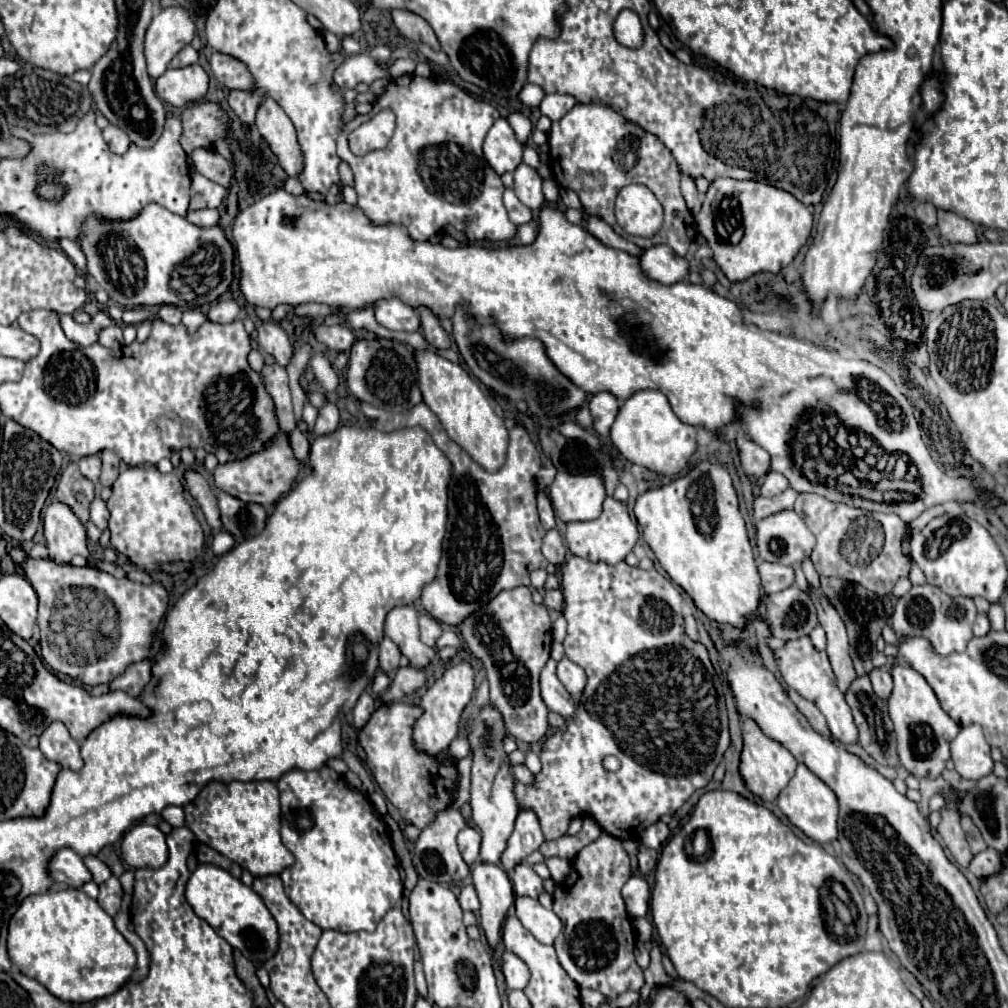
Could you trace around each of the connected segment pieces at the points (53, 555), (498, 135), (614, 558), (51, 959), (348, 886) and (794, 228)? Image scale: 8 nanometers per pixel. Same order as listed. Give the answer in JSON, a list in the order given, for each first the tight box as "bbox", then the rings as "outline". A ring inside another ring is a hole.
[{"bbox":[44,501,88,565],"outline":[[[52,501],[44,513],[44,537],[50,559],[70,565],[74,555],[88,555],[86,529],[64,503]]]},{"bbox":[484,117,522,175],"outline":[[[500,117],[488,131],[484,139],[484,157],[498,175],[514,171],[522,163],[522,145],[516,141],[506,119]]]},{"bbox":[566,497,638,563],"outline":[[[608,497],[604,501],[604,511],[594,521],[572,521],[566,525],[566,543],[570,551],[578,557],[590,559],[590,561],[604,561],[604,563],[620,563],[636,545],[638,541],[638,529],[636,523],[630,519],[628,509],[624,503],[616,501],[614,497]]]},{"bbox":[8,889,136,1003],"outline":[[[82,889],[26,897],[8,925],[8,955],[24,975],[34,977],[54,997],[68,1003],[112,995],[136,967],[130,943],[114,927],[112,917]]]},{"bbox":[276,767,402,933],"outline":[[[322,767],[320,771],[294,769],[282,775],[276,785],[282,805],[282,843],[296,857],[296,863],[280,875],[290,901],[306,919],[322,929],[340,933],[374,931],[380,919],[402,901],[402,879],[388,827],[374,811],[368,795],[348,787],[344,775],[338,775],[330,767]]]},{"bbox":[696,179,812,281],"outline":[[[714,179],[696,215],[698,231],[706,237],[714,261],[730,281],[746,281],[764,271],[778,273],[790,265],[806,245],[812,221],[812,213],[794,195],[764,183],[736,179]]]}]

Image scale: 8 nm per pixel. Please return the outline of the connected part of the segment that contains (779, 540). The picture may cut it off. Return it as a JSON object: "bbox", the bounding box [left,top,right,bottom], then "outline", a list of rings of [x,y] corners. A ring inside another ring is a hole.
{"bbox":[756,511,814,567],"outline":[[[782,511],[756,523],[756,545],[764,561],[796,567],[810,557],[814,535],[794,511]]]}

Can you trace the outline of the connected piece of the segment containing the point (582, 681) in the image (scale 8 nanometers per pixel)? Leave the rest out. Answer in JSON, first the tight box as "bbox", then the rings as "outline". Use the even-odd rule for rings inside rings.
{"bbox":[558,657,586,697],"outline":[[[564,657],[558,663],[558,679],[562,681],[562,685],[566,687],[566,691],[572,697],[580,697],[586,685],[586,673],[582,667],[578,667],[576,663],[572,663],[568,657]]]}

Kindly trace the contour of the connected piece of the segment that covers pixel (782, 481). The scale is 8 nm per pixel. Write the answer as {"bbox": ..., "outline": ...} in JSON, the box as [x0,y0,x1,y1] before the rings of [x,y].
{"bbox":[760,471,790,497],"outline":[[[768,471],[766,479],[764,479],[764,485],[760,487],[760,495],[762,497],[774,497],[774,495],[780,495],[782,491],[786,491],[788,487],[790,487],[790,483],[782,473]]]}

